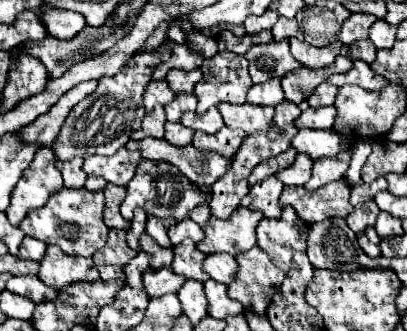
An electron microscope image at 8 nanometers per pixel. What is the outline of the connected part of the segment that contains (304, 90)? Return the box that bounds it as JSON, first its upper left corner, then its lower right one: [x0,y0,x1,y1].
[281,56,351,104]

